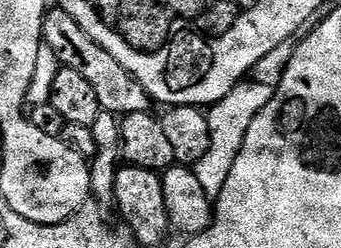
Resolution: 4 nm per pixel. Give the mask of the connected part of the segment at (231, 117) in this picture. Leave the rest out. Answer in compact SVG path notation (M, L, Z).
M288 39L275 50L270 51L268 55L264 55L250 72L251 79L253 78L255 81L246 79L239 82L237 87L233 88L224 99L209 108L207 117L209 119L209 131L212 134L212 143L209 144L207 154L192 168L196 179L204 186L204 192L211 199L216 199L220 195L220 191L224 191L224 183L228 183L228 176L230 176L232 166L236 161L236 155L240 153L240 149L243 147L244 137L251 127L252 119L274 97L275 88L282 82L287 63L291 61L296 45L295 40Z

